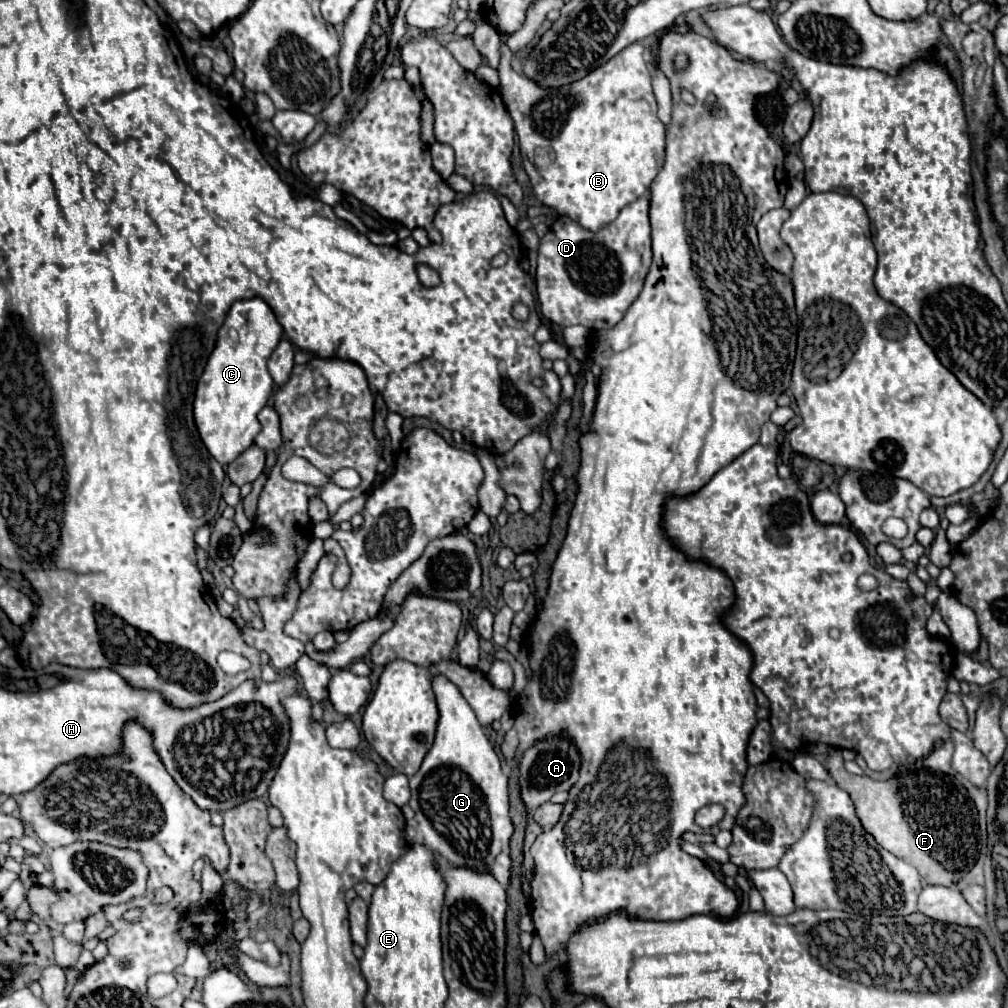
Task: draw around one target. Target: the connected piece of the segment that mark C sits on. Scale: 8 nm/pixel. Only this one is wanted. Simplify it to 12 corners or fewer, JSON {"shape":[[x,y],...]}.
{"shape":[[258,297],[236,301],[196,387],[194,423],[218,463],[260,431],[282,339]]}

